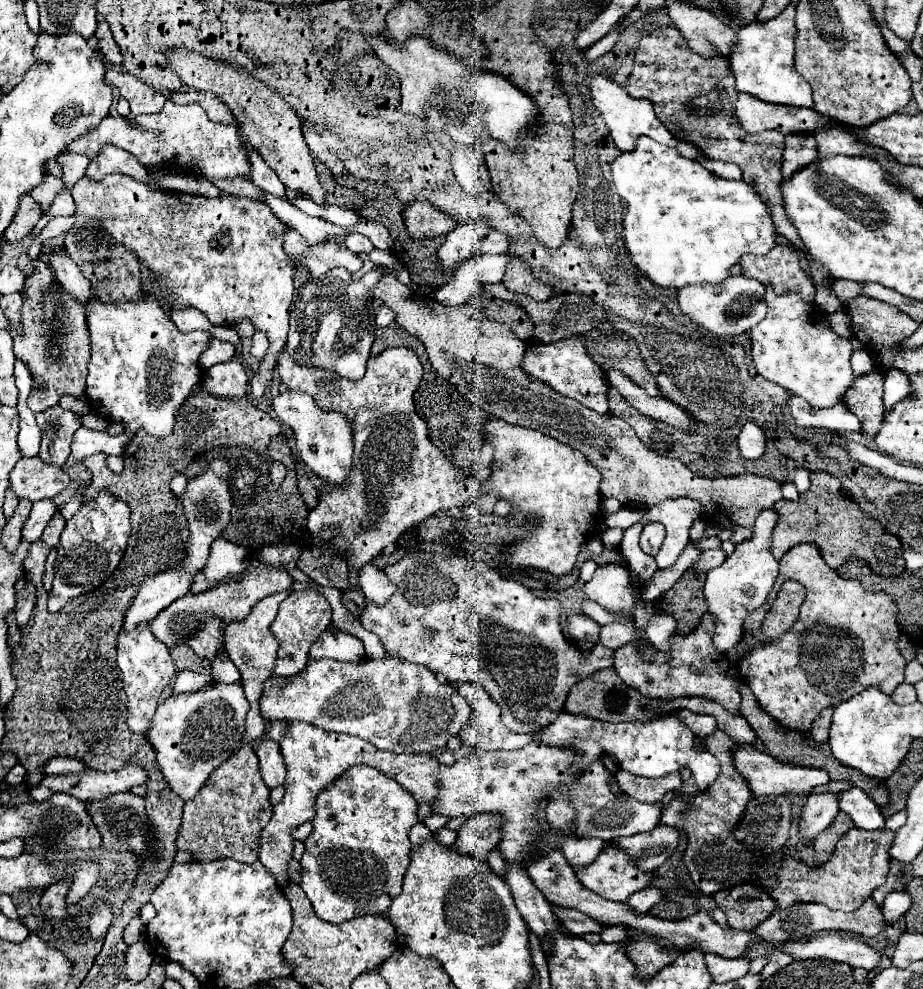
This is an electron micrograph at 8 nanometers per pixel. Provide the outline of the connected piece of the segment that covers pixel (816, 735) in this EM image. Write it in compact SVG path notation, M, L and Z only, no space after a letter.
M826 708L820 712L820 716L812 722L810 734L814 740L828 740L828 730L830 730L830 720L832 720L832 708Z

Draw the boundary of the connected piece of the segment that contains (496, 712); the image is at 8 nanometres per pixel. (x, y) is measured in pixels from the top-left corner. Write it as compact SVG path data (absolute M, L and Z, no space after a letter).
M482 696L478 700L476 714L480 714L480 720L474 718L462 728L460 736L464 744L476 744L482 750L516 750L532 740L532 736L514 734L502 724L500 706L492 702L490 696Z

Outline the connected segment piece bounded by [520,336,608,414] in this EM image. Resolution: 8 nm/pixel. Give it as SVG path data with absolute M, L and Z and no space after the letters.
M572 336L568 340L558 340L558 342L550 342L550 344L542 344L538 340L528 340L526 354L524 354L520 368L524 368L524 372L528 376L532 376L534 380L548 384L554 392L568 396L598 414L608 414L606 372L588 356L582 336Z

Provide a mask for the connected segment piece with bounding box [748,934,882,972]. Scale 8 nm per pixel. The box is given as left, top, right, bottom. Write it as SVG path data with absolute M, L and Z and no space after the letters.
M818 936L808 942L784 942L780 946L768 946L768 944L754 944L754 948L748 952L748 958L760 958L768 956L774 950L784 950L794 956L794 960L808 960L808 958L828 958L828 960L840 960L848 962L852 968L864 968L868 972L876 970L882 962L880 952L870 948L860 938L842 938L842 936Z

